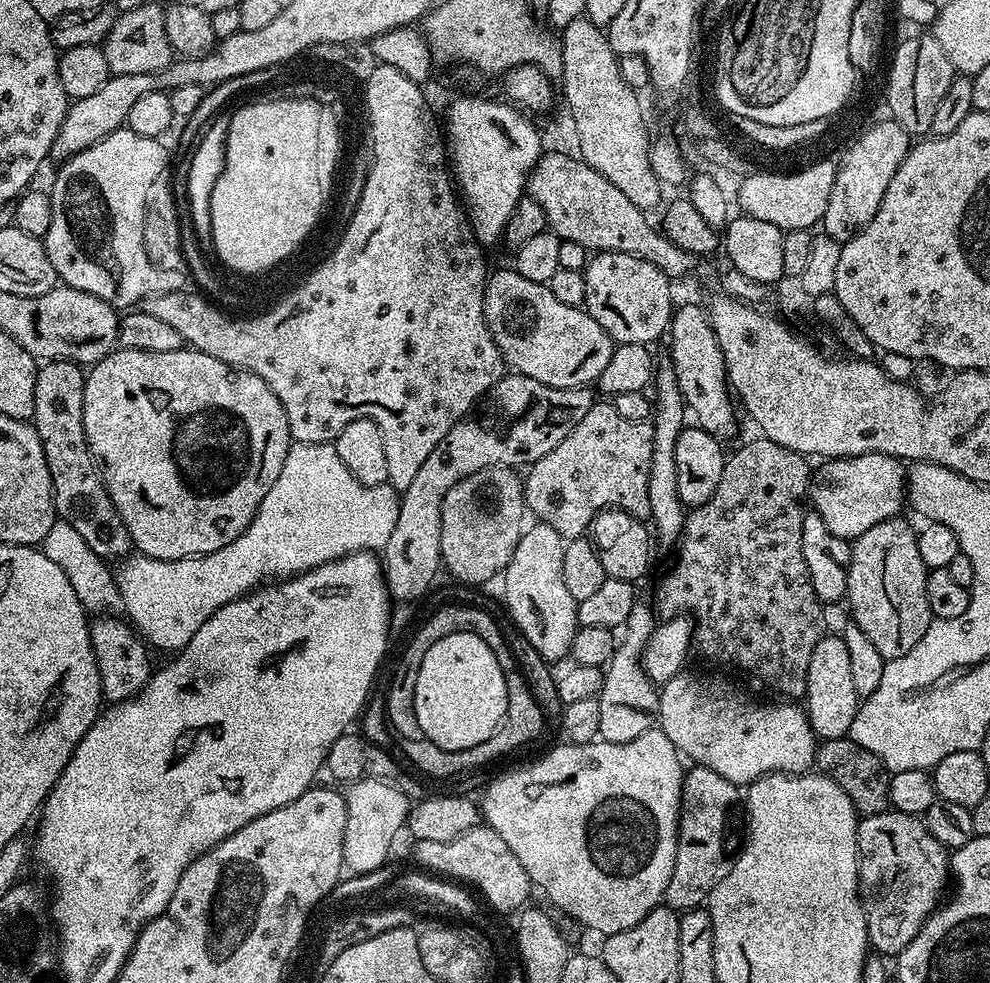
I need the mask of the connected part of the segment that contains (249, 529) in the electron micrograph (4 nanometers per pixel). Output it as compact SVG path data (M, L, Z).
M293 442L288 446L286 462L282 462L282 474L278 474L278 478L274 478L274 486L270 486L270 490L266 490L266 498L262 498L262 506L258 506L250 526L246 526L246 530L242 534L238 534L238 538L234 538L234 542L230 542L230 546L222 546L222 550L214 550L205 556L187 556L181 560L159 560L143 554L129 555L114 572L123 611L128 611L129 617L127 616L127 619L132 627L153 649L161 648L162 651L168 652L167 654L175 654L186 646L186 642L190 642L190 638L194 638L194 634L202 627L202 622L206 622L206 618L210 618L210 614L222 610L222 606L234 602L240 596L247 596L249 592L257 586L263 585L265 581L279 582L289 576L299 576L300 573L308 572L326 562L349 556L351 552L375 553L377 550L383 550L386 546L386 538L390 538L390 530L394 530L394 522L398 522L399 509L400 496L396 489L387 482L373 484L371 487L357 482L354 474L350 474L350 470L346 470L346 466L342 466L342 458L338 458L335 443L298 444Z

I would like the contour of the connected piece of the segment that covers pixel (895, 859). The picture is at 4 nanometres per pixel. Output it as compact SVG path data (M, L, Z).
M889 810L865 816L857 823L856 854L860 861L858 887L866 914L868 943L875 951L877 948L881 952L877 952L881 957L895 958L916 937L920 927L945 899L944 887L950 884L949 849L944 848L942 842L938 842L938 838L926 830L923 819Z

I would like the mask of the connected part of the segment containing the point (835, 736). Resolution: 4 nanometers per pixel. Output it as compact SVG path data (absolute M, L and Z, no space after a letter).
M825 634L821 636L818 646L814 646L814 654L810 654L807 700L808 721L821 741L843 740L848 736L856 717L858 697L850 675L850 653L846 650L843 635Z

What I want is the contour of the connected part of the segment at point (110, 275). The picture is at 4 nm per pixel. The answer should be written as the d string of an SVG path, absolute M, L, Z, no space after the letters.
M127 126L106 134L94 146L63 161L52 180L50 230L44 235L44 249L57 277L67 287L77 288L117 310L134 306L134 284L140 284L140 208L146 206L146 194L154 178L170 168L170 152L154 136L138 134Z

